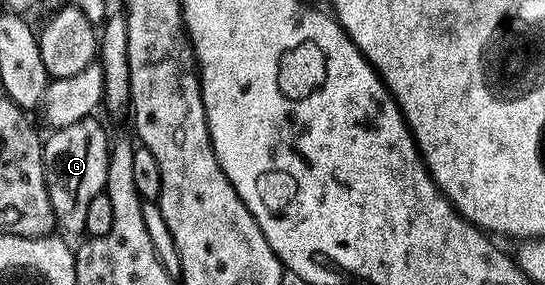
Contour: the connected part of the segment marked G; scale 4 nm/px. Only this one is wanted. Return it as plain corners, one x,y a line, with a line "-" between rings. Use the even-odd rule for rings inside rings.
94,117
81,119
76,121
76,125
51,130
42,144
42,160
54,221
59,228
63,227
61,230
67,236
81,236
85,232
88,205
92,197
103,194
106,189
112,139
106,136
105,129
96,120

